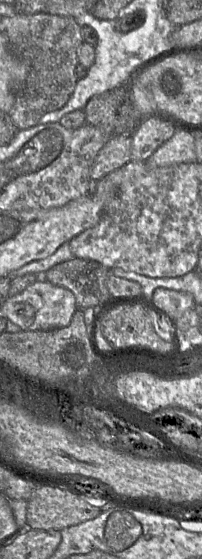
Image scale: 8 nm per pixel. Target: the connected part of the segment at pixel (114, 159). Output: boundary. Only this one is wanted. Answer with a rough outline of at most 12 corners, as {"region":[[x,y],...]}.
{"region":[[132,134],[113,135],[90,171],[93,183],[131,161]]}

